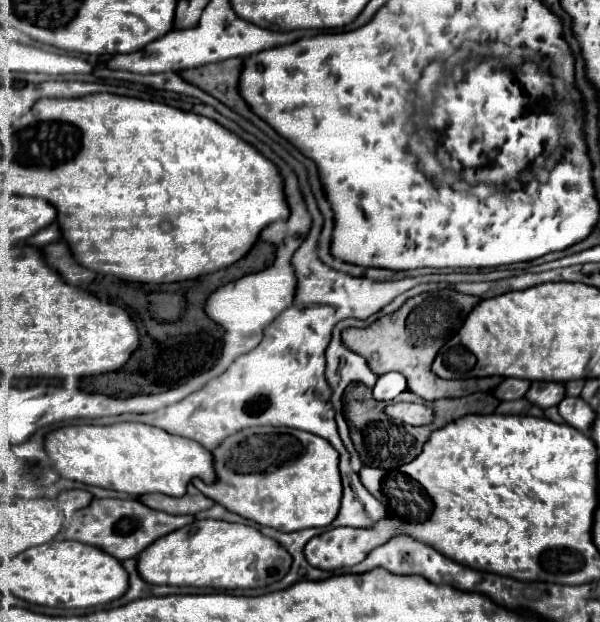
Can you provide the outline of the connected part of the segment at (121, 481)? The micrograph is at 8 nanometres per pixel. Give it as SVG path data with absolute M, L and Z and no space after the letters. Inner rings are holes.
M114 423L114 425L68 425L46 437L44 449L64 479L122 491L128 495L164 493L182 497L188 483L200 477L204 483L216 483L214 455L194 439L172 435L146 423Z

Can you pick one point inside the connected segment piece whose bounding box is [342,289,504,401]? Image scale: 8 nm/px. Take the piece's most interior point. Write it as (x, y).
(407, 341)

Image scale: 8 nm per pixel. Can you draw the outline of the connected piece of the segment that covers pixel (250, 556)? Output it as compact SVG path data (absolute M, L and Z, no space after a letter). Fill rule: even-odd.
M204 519L160 537L138 557L138 571L144 581L154 585L178 587L266 587L280 581L290 569L292 557L276 541L264 537L256 527L238 525L218 519Z

